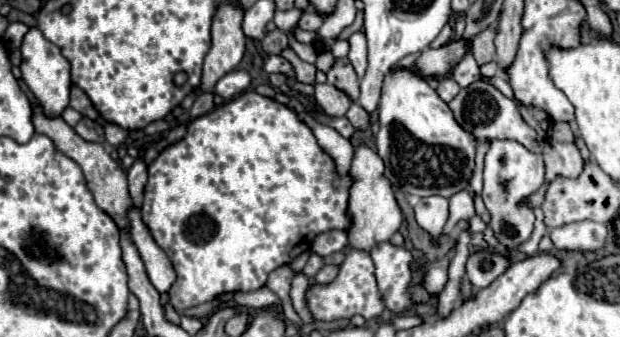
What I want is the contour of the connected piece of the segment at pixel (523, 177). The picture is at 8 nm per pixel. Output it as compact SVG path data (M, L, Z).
M493 139L485 155L483 171L483 203L489 211L489 227L493 229L497 241L505 249L517 249L523 241L529 239L535 225L533 207L529 207L529 197L545 181L545 163L541 155L527 151L519 141L513 139Z

